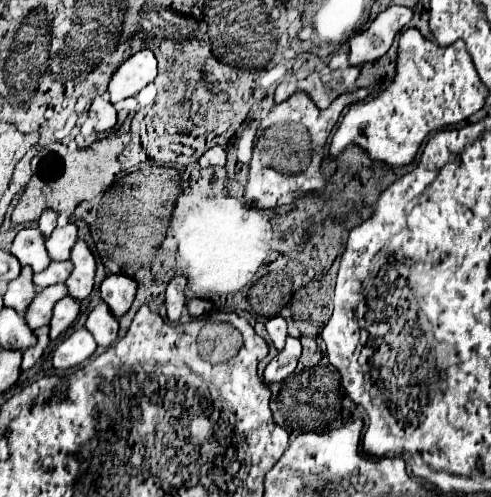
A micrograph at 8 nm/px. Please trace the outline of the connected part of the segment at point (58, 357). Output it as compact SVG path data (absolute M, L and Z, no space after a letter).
M80 328L72 332L66 340L62 340L52 354L52 366L54 368L72 368L82 362L86 362L96 350L96 342L92 334L86 328Z

